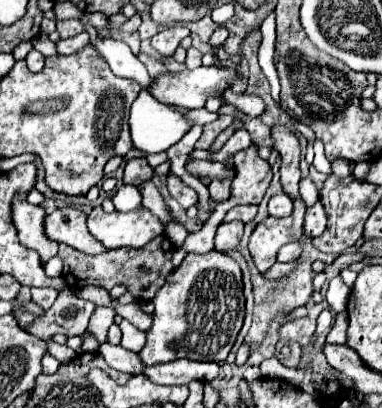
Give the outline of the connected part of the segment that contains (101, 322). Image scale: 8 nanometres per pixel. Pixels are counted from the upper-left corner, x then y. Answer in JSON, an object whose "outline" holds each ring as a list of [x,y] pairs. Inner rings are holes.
{"outline":[[[97,307],[91,316],[88,331],[94,334],[100,344],[107,342],[107,332],[114,323],[116,312],[111,307]]]}

